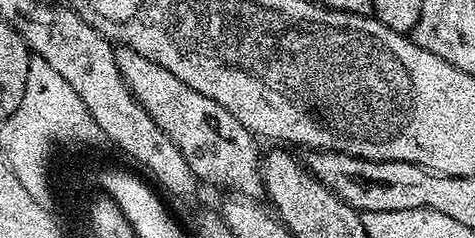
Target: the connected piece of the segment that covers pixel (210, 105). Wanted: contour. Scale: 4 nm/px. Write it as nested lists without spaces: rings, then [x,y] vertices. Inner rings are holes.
[[[127,45],[117,46],[116,67],[120,67],[120,75],[128,83],[132,95],[156,119],[156,125],[176,147],[180,147],[180,155],[188,163],[188,167],[199,182],[210,185],[223,185],[226,191],[243,193],[255,199],[264,193],[262,180],[263,158],[258,157],[258,145],[253,133],[249,133],[216,99],[208,99],[208,95],[200,95],[188,83],[176,79],[172,71],[160,67],[160,63],[152,63],[152,59],[144,59],[140,51],[132,51]]]

